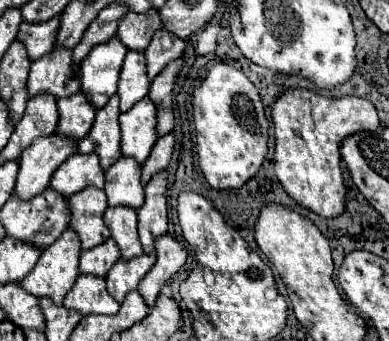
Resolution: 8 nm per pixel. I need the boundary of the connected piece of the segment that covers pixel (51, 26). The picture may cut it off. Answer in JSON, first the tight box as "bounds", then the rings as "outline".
{"bounds":[17,17,59,61],"outline":[[[59,17],[47,21],[47,23],[21,23],[17,41],[21,41],[29,53],[31,61],[37,61],[39,57],[47,55],[55,43],[59,27]]]}

